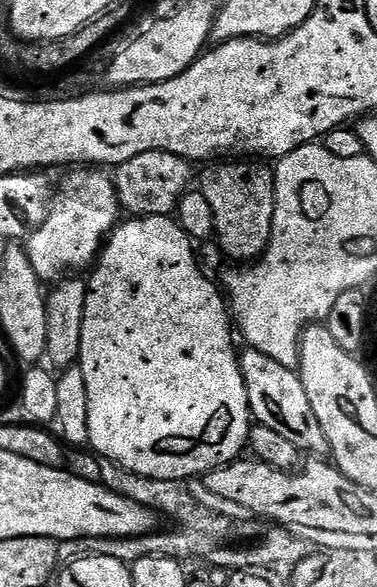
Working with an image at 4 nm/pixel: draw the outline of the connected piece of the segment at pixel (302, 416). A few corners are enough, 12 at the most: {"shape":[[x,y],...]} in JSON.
{"shape":[[240,354],[248,409],[302,452],[328,441],[299,373]]}

